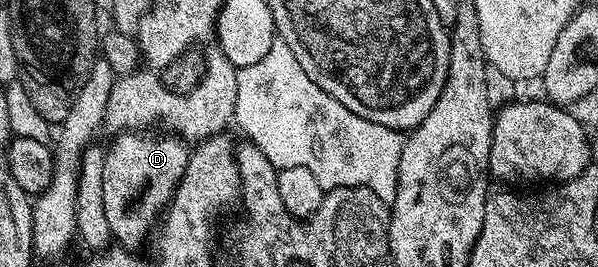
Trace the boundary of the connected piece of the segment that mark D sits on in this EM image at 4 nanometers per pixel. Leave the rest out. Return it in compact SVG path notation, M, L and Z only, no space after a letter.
M124 131L114 136L115 144L106 148L101 169L101 186L105 200L105 217L109 220L112 240L118 246L139 249L143 242L150 240L157 220L167 210L167 205L175 195L175 186L183 179L187 171L189 147L174 133L140 133Z

